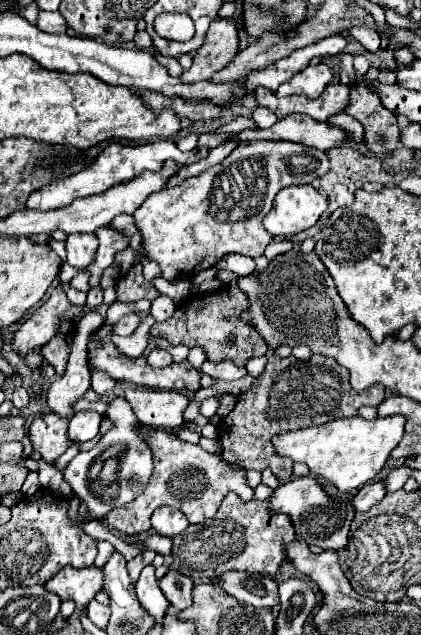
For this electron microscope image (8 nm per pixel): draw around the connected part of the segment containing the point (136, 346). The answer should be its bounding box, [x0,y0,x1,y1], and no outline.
[111,314,155,356]

